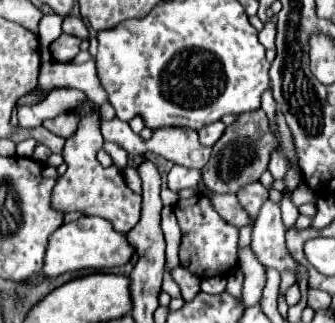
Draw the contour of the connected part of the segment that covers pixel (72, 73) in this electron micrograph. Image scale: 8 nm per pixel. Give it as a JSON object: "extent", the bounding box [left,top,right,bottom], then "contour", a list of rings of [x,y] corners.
{"extent":[37,37,115,121],"contour":[[[96,37],[89,40],[89,53],[91,54],[91,60],[85,62],[85,64],[63,64],[63,62],[55,62],[55,60],[49,60],[41,66],[39,70],[37,88],[43,92],[43,98],[45,98],[53,88],[59,88],[59,86],[73,86],[81,92],[87,94],[87,98],[95,104],[99,104],[100,116],[102,121],[106,121],[106,115],[115,115],[115,110],[108,102],[103,88],[99,86],[97,82],[97,76],[95,76],[95,58],[97,55],[98,42]]]}

